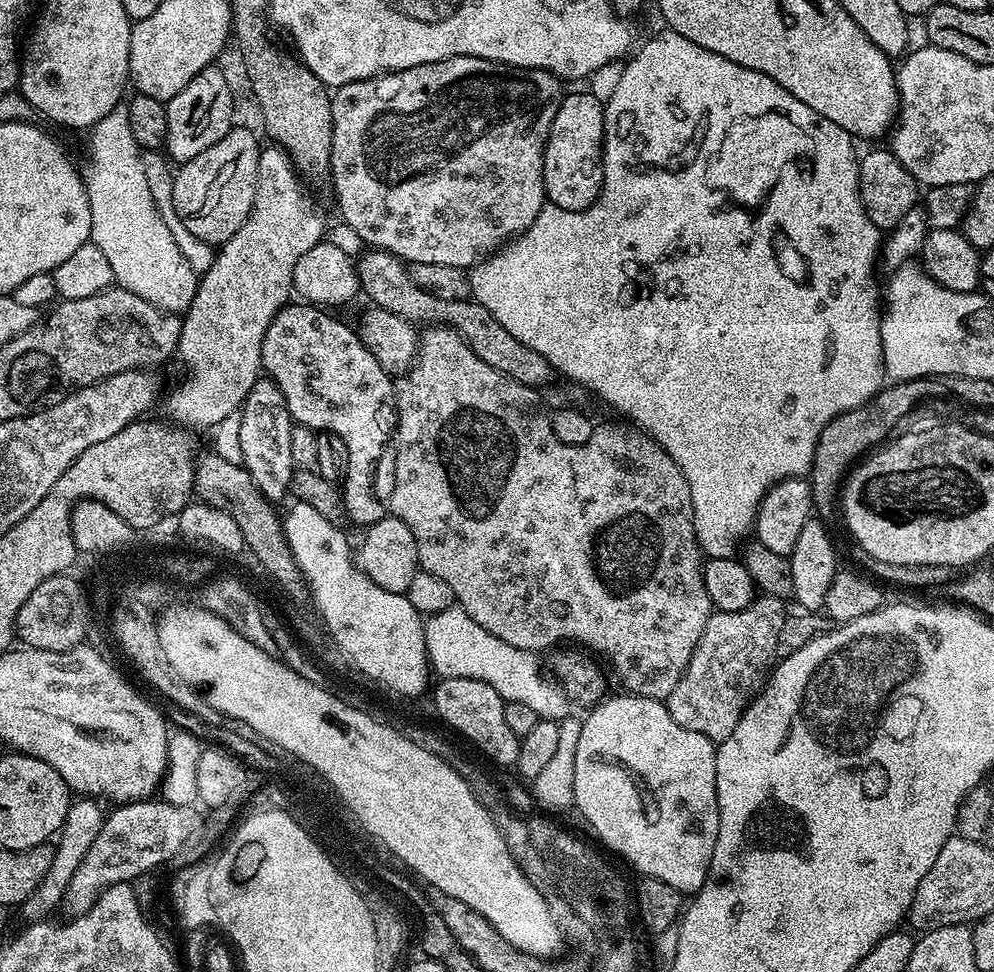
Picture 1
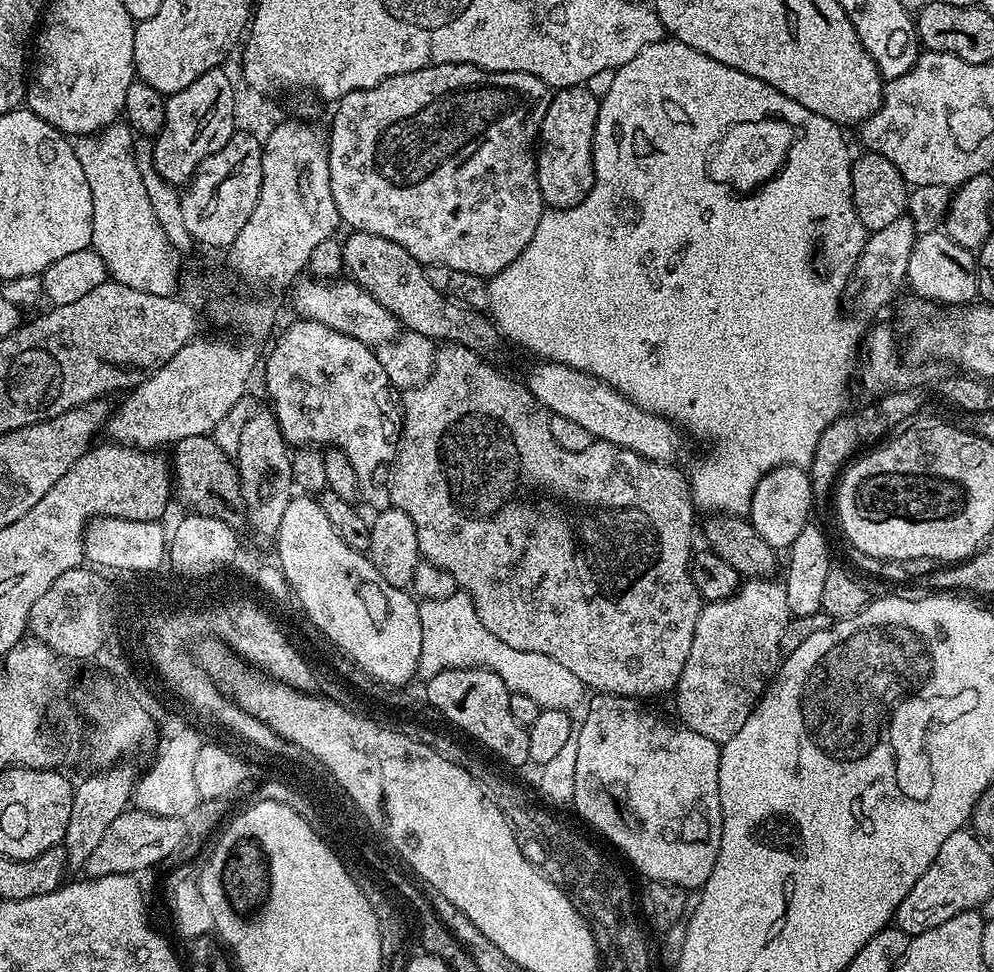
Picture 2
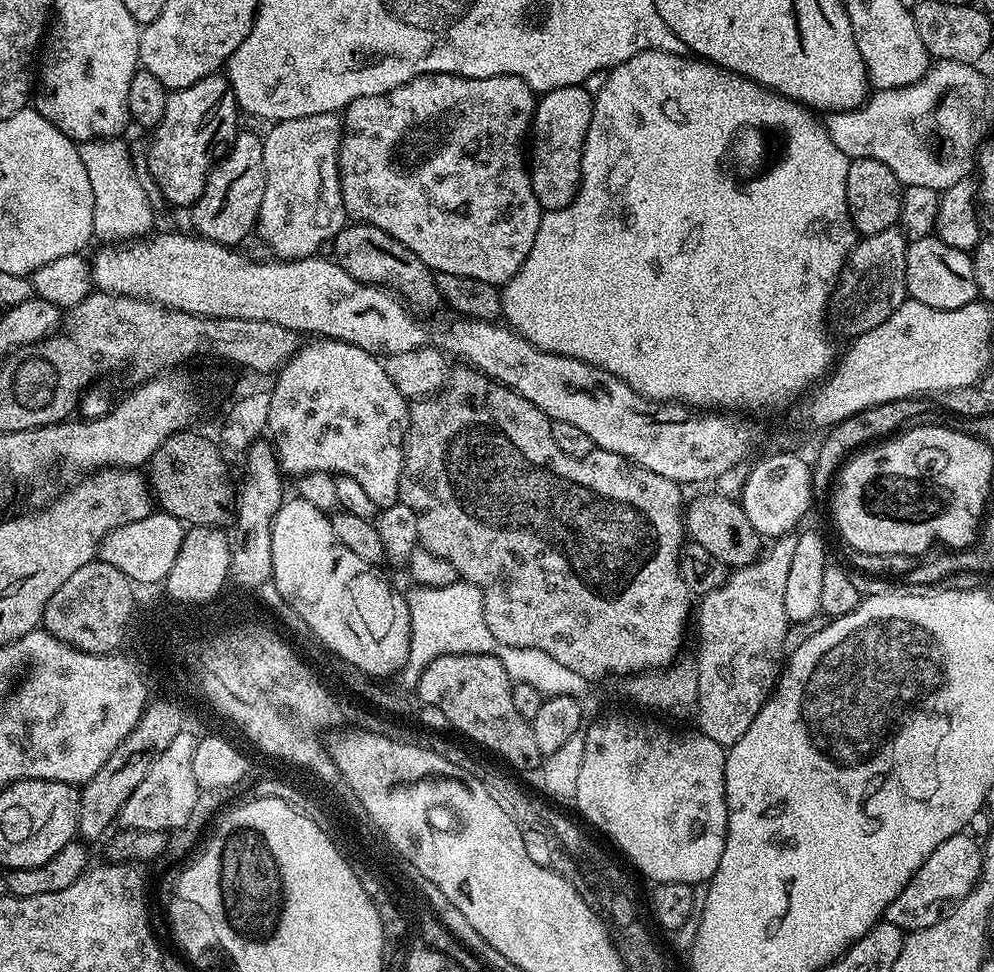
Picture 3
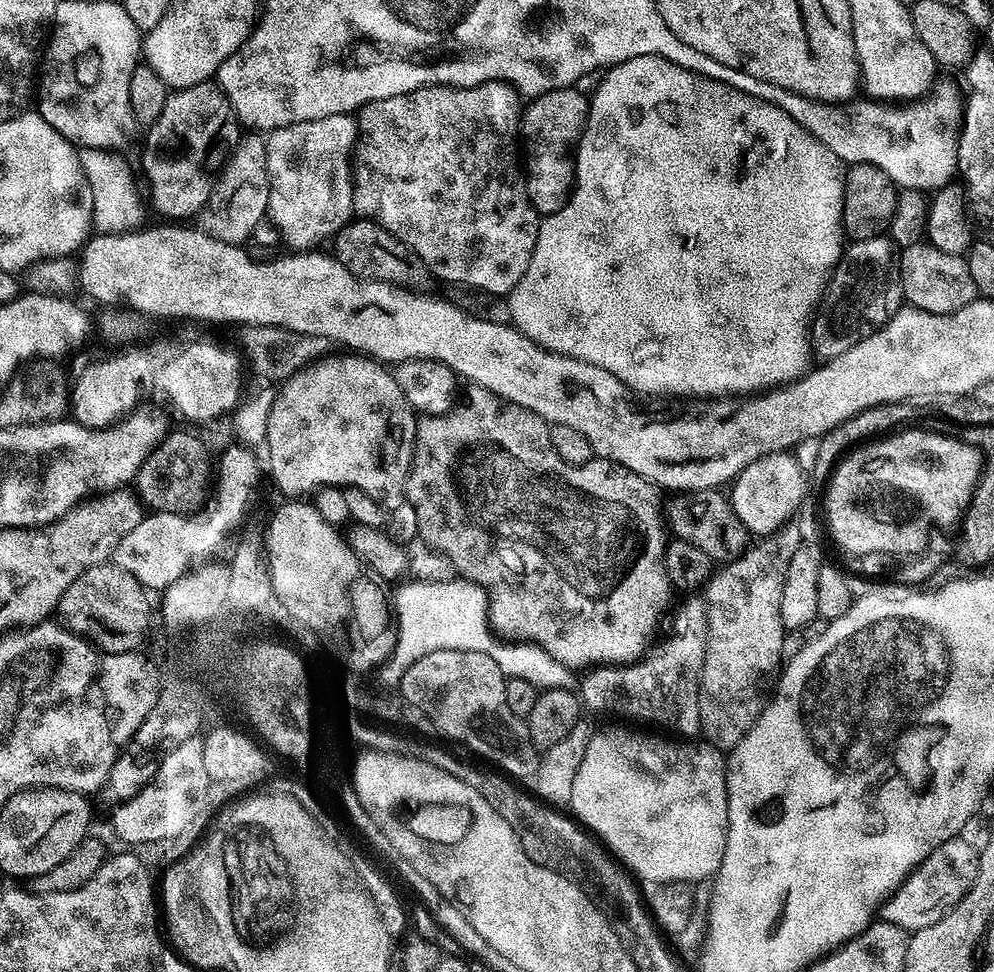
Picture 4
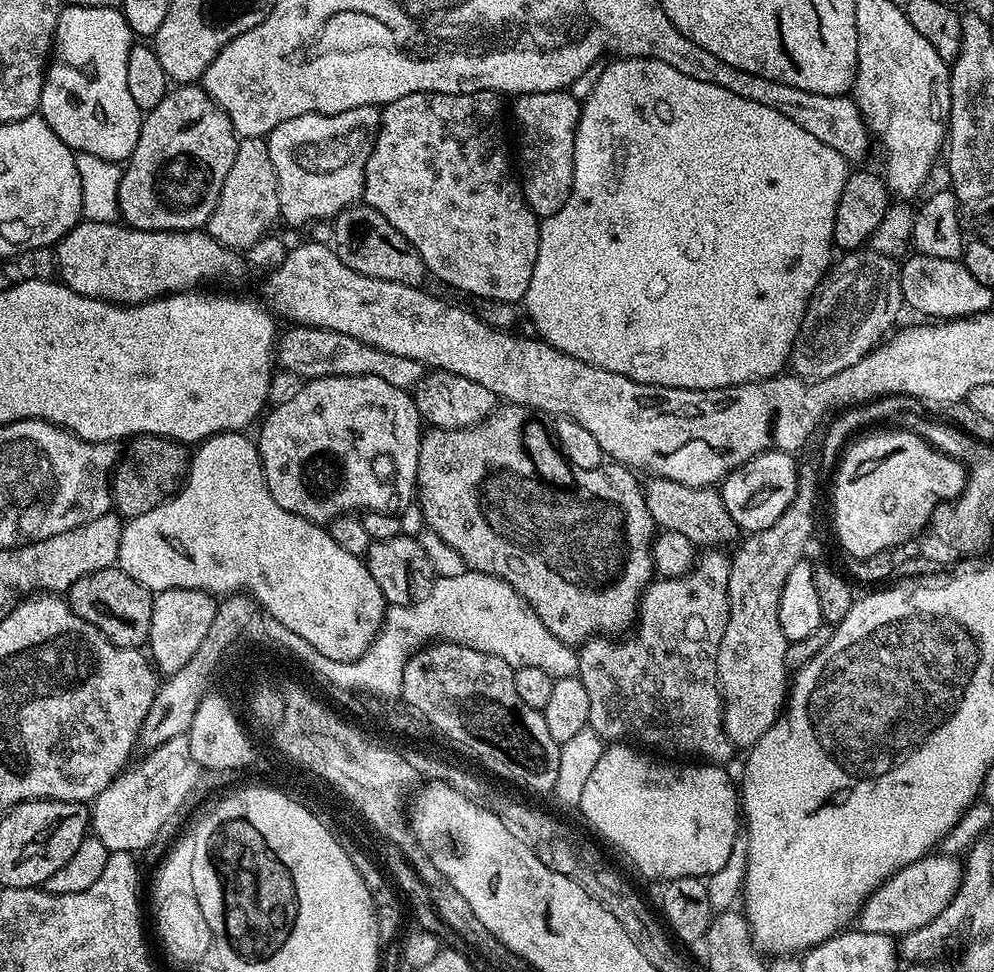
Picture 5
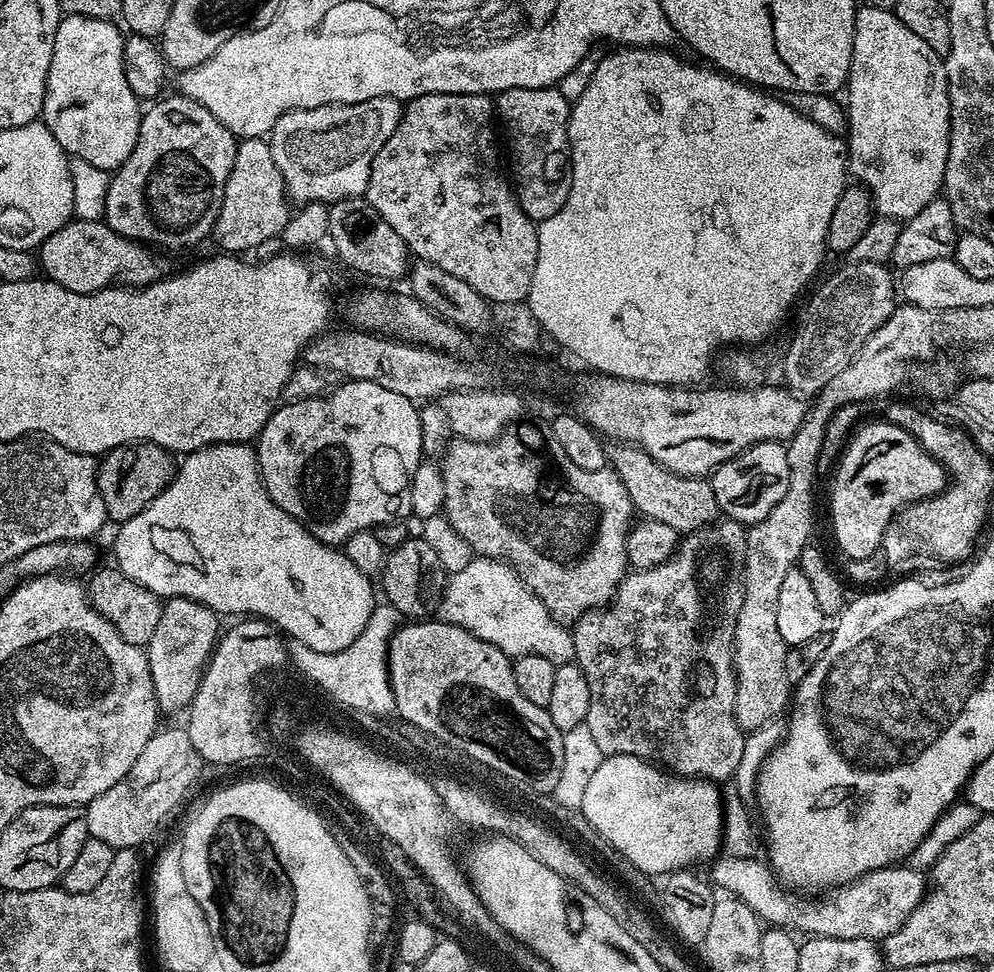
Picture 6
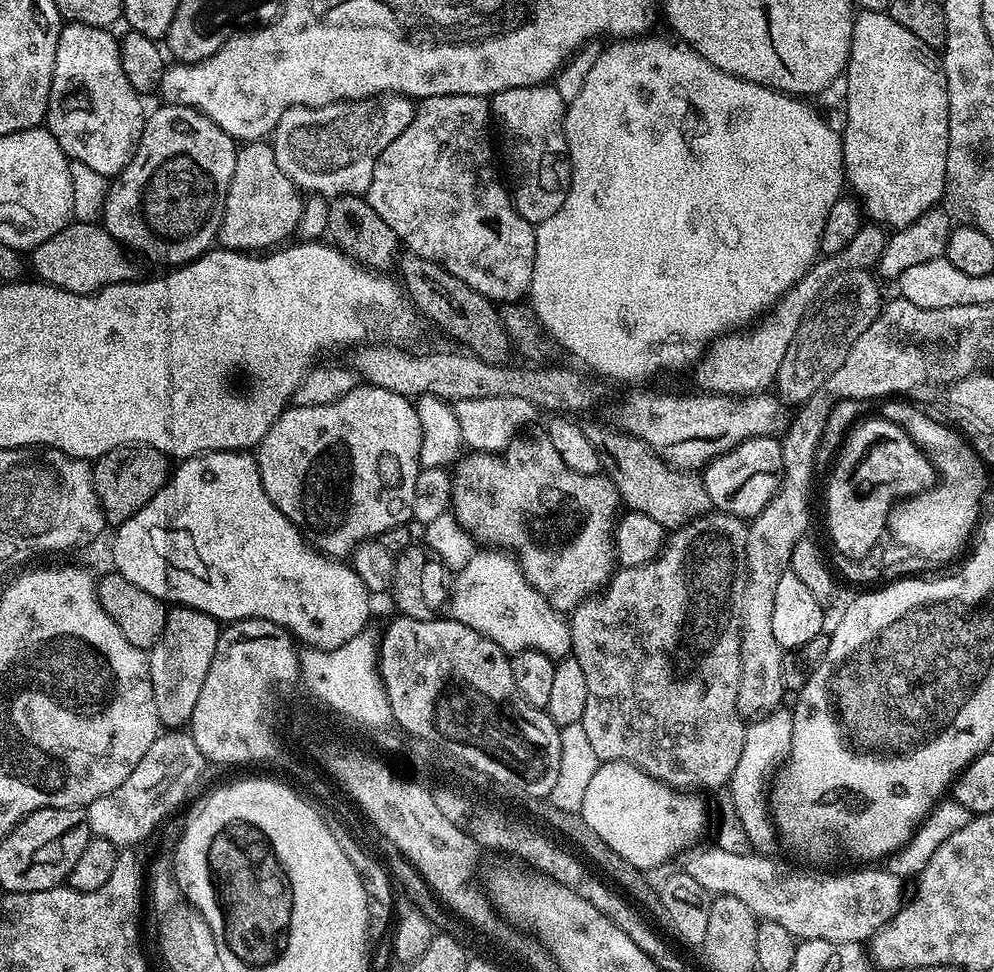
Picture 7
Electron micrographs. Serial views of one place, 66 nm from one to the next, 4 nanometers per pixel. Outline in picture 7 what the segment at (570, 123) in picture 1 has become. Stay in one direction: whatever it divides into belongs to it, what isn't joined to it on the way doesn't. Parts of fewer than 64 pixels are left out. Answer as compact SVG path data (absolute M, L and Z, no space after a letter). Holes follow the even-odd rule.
M545 82L535 84L534 86L522 86L514 90L502 90L496 92L490 97L490 116L500 127L500 136L504 139L504 160L508 163L508 176L512 179L510 183L510 195L512 197L512 207L518 210L518 214L522 214L522 218L526 218L533 226L546 222L546 218L554 218L554 214L558 214L558 210L562 210L562 202L566 202L566 194L570 190L570 182L572 181L572 163L568 157L568 139L564 133L564 114L566 111L566 101L562 98L562 94L558 94L558 90L551 83Z

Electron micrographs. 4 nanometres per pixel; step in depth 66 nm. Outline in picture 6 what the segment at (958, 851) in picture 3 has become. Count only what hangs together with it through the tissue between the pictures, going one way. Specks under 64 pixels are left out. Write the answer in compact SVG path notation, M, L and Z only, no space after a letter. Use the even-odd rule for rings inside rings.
M724 856L717 859L711 865L711 868L711 883L717 889L725 888L723 890L725 893L746 902L746 906L750 906L750 910L754 910L765 925L787 926L792 930L797 928L798 931L805 932L803 935L808 938L825 936L826 938L866 938L877 942L883 941L885 936L894 934L904 925L906 918L910 918L912 911L922 903L926 895L925 873L911 866L893 866L879 868L876 872L868 872L865 876L859 876L857 880L851 880L848 884L840 885L831 894L825 895L828 896L825 900L816 901L803 900L800 897L803 895L792 890L786 890L785 885L776 879L771 867L760 858L742 860Z

